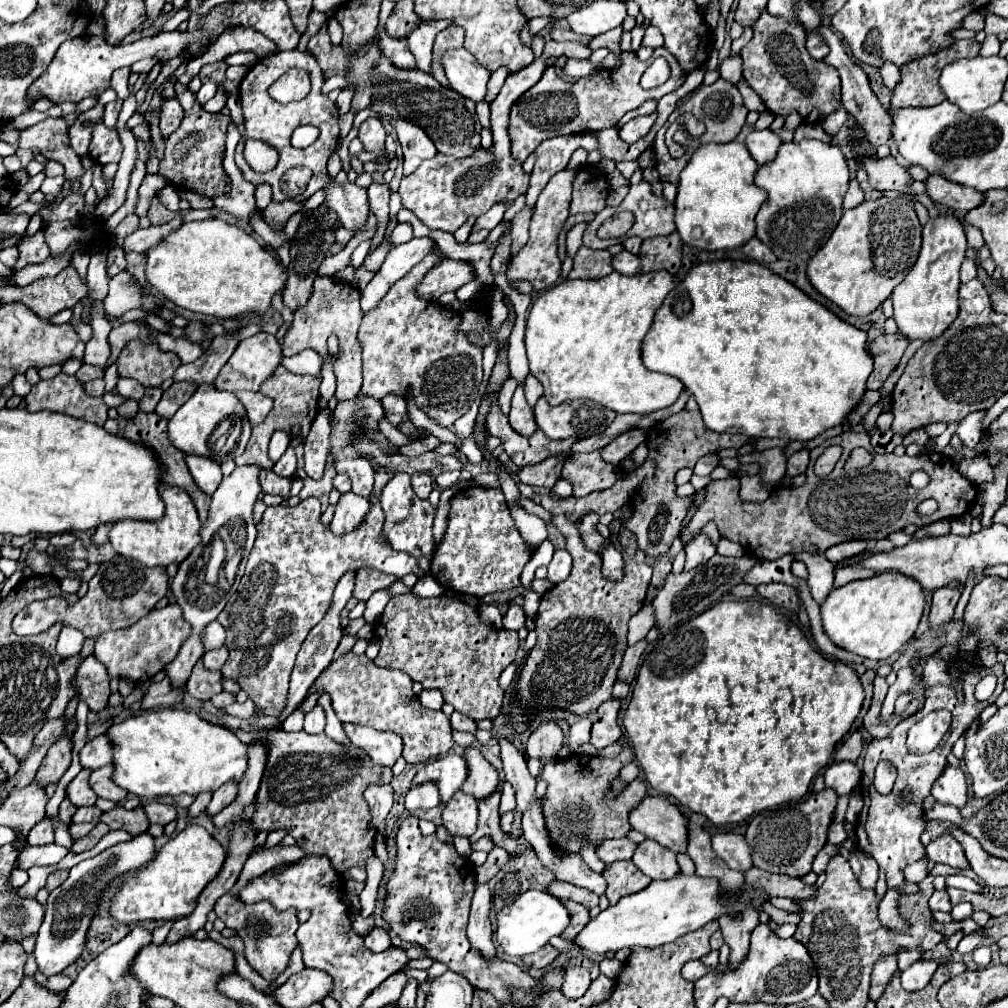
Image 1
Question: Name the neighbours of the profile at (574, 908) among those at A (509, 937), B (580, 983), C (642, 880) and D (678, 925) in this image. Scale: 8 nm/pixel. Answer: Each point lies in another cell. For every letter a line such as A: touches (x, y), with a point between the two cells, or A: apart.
A: touches (569, 917)
B: apart
C: apart
D: touches (578, 933)

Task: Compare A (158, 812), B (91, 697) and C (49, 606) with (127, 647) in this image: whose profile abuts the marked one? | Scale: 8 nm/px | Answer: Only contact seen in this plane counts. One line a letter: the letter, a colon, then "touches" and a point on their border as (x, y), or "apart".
A: apart
B: touches (103, 665)
C: touches (126, 627)

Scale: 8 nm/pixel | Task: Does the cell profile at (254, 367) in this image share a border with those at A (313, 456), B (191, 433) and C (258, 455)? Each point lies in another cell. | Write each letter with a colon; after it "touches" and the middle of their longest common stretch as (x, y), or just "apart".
A: apart
B: touches (222, 389)
C: touches (269, 378)

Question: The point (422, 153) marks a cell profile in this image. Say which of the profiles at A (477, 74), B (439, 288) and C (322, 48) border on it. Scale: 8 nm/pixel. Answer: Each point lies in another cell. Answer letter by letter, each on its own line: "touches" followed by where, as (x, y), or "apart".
A: apart
B: apart
C: touches (417, 125)

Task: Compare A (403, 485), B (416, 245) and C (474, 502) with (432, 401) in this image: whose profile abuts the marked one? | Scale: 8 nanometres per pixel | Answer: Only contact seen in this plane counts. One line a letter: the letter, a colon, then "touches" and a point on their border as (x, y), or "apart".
A: apart
B: touches (395, 282)
C: apart

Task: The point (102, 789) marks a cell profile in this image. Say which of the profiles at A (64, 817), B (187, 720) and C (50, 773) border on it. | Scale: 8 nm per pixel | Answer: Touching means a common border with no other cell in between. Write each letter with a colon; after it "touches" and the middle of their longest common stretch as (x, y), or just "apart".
A: apart
B: touches (112, 776)
C: apart

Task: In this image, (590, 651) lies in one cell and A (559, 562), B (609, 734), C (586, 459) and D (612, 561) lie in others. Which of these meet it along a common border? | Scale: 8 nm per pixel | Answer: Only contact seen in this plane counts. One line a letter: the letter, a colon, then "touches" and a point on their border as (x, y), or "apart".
A: touches (571, 568)
B: touches (599, 705)
C: touches (598, 489)
D: touches (608, 579)

